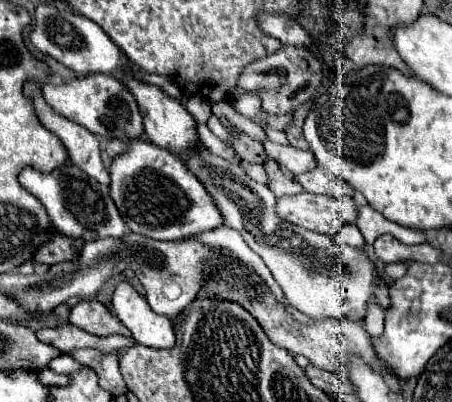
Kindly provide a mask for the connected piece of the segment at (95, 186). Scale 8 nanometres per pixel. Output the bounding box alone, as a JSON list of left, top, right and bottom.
[18,162,126,240]

